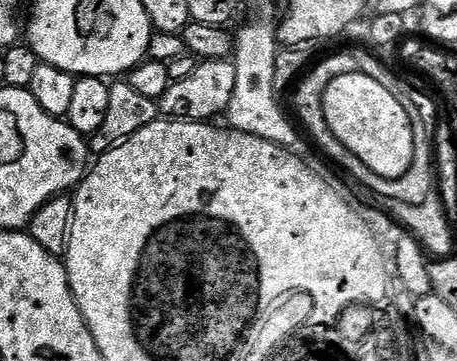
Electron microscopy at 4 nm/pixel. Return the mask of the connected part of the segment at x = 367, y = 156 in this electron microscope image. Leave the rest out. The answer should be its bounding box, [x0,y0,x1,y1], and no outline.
[325,69,415,179]

